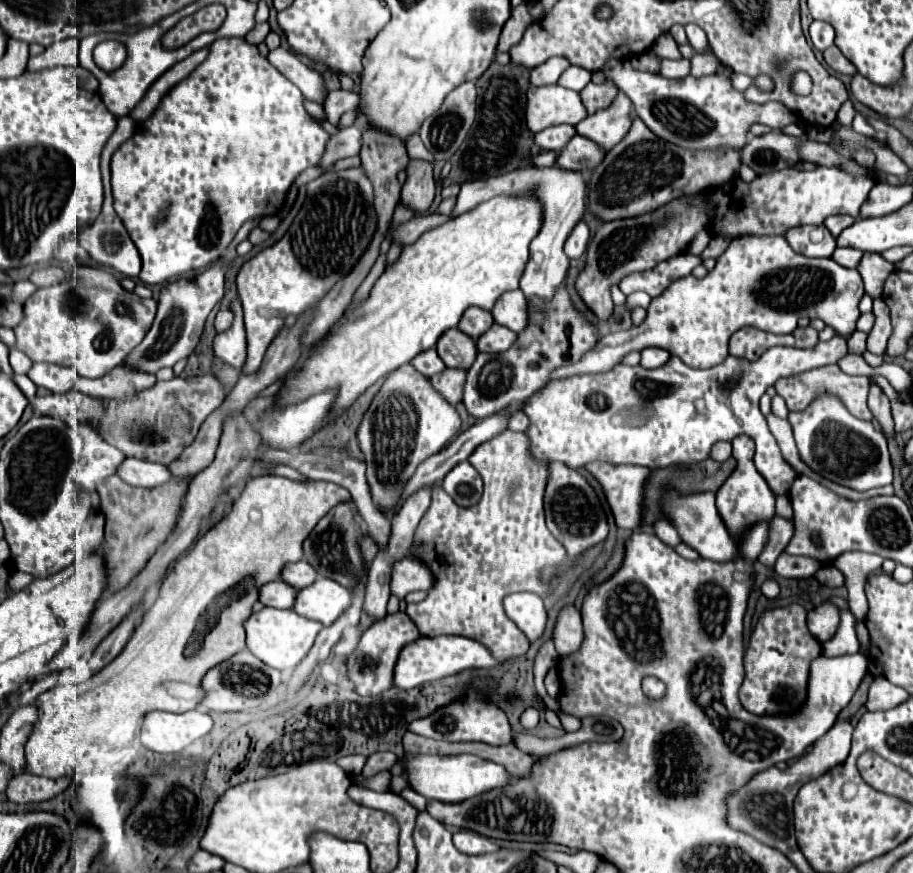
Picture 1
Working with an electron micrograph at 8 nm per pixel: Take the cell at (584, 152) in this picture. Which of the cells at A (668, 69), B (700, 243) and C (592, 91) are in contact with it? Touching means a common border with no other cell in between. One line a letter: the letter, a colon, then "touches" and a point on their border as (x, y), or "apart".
A: apart
B: apart
C: apart

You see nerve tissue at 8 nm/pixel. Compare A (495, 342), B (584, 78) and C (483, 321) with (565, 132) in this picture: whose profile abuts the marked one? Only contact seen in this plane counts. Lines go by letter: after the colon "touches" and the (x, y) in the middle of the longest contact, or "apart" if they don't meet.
A: apart
B: apart
C: apart

